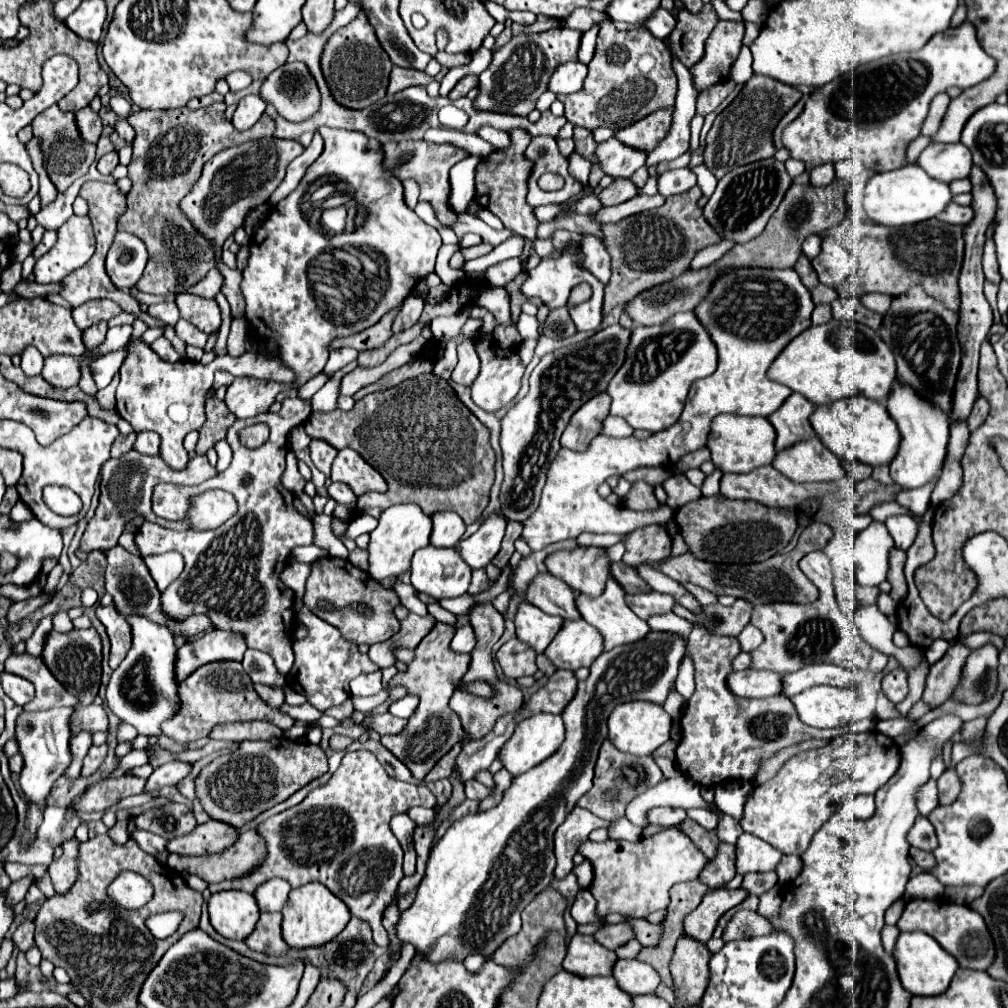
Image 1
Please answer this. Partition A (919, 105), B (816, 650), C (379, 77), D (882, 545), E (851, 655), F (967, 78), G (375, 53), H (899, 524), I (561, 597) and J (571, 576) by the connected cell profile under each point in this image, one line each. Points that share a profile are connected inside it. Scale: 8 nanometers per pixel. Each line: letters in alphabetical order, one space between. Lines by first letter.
A F
B E
C G
D
H
I
J

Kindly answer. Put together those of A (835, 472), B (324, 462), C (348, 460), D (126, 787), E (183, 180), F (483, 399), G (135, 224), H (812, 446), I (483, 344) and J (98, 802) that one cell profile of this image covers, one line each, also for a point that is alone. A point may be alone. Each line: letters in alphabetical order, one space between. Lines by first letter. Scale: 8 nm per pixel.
A H
B
C
D J
E G
F I

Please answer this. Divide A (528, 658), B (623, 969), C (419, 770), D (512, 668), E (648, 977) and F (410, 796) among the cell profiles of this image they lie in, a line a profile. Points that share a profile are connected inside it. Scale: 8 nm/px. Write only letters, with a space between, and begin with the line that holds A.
A D
B E
C
F

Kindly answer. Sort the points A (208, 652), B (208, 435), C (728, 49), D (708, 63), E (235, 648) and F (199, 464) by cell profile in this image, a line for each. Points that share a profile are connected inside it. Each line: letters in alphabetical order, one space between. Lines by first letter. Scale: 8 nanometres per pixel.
A E
B
C D
F

